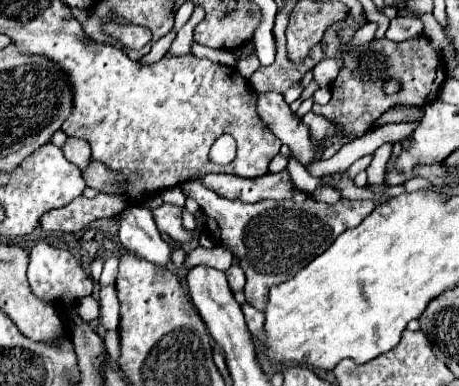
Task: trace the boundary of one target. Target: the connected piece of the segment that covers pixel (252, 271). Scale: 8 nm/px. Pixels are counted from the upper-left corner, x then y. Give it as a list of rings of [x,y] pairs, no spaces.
[[[187,181],[181,189],[187,197],[193,197],[205,213],[205,231],[237,257],[247,277],[243,289],[245,297],[259,311],[265,311],[269,289],[273,285],[289,281],[297,271],[309,265],[313,257],[321,255],[343,231],[357,227],[375,209],[373,201],[339,199],[333,205],[319,203],[297,187],[293,187],[291,199],[265,199],[257,203],[223,199],[215,191],[203,187],[199,181]]]

